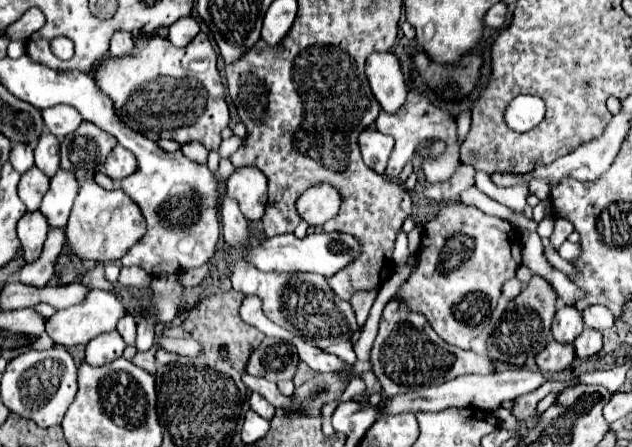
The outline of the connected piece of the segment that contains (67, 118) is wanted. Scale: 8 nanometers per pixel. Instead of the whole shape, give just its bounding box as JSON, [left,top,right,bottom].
[42,105,82,137]

